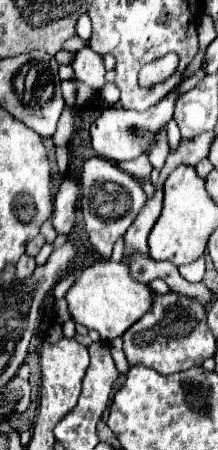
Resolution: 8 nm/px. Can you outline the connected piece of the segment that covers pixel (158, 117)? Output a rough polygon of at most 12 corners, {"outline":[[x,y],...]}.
{"outline":[[177,95],[139,113],[107,107],[91,125],[97,153],[137,157],[173,117]]}

